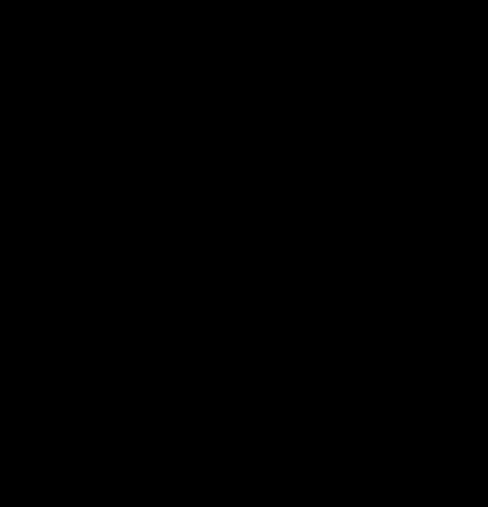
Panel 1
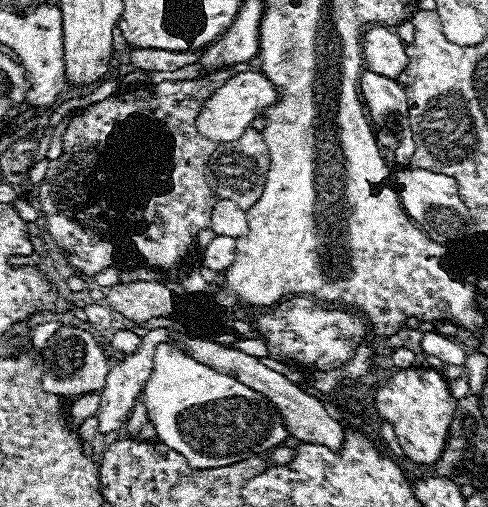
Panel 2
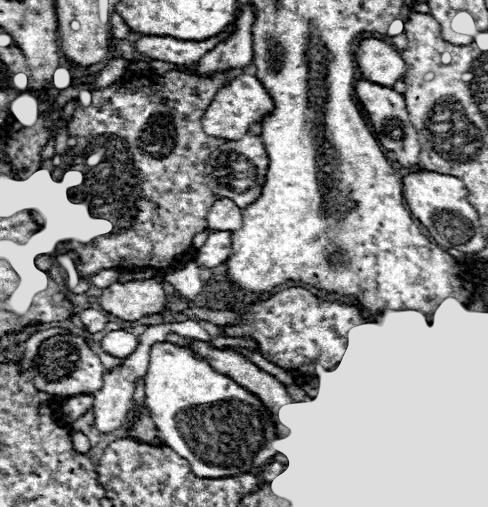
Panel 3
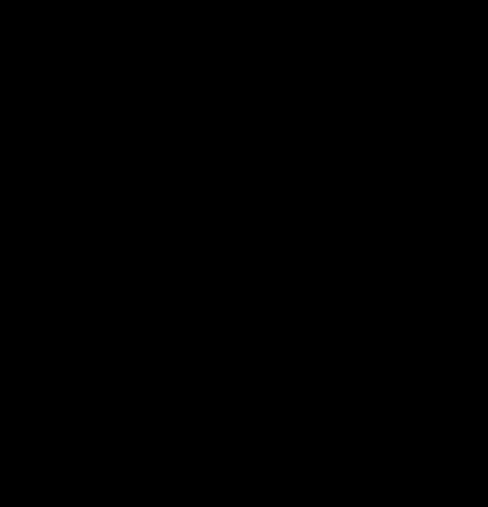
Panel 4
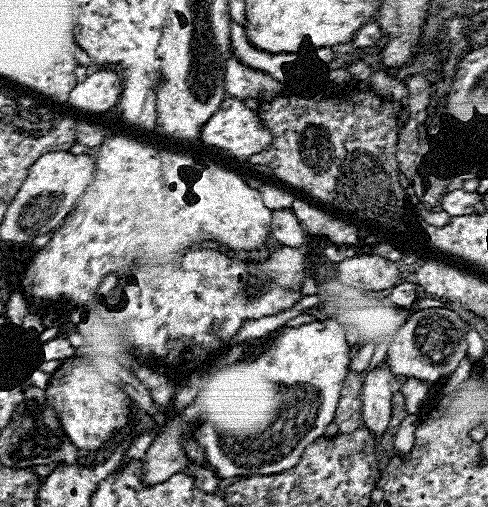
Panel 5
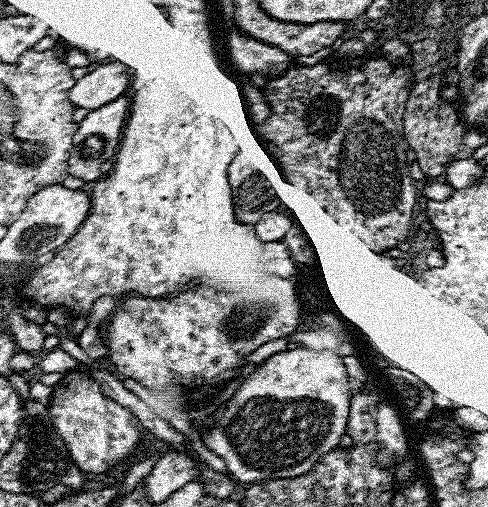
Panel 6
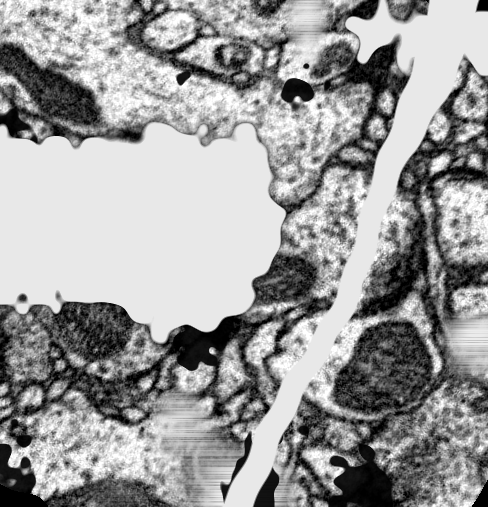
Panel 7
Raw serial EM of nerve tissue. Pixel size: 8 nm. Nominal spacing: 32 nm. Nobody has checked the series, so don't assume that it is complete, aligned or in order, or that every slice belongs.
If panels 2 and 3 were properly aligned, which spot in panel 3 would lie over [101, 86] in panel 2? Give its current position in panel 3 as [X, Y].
[101, 75]

